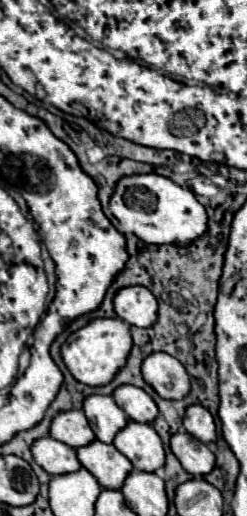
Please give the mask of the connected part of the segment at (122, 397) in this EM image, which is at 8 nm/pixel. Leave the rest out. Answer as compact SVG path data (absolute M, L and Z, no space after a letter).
M120 386L114 392L114 400L126 412L126 416L130 420L134 420L134 422L152 424L156 420L156 416L158 416L156 402L142 388L136 388L136 386Z

